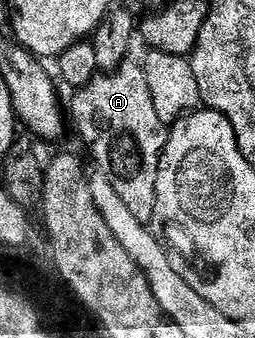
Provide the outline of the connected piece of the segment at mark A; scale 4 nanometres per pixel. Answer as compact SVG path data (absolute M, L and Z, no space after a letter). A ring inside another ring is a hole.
M127 62L115 72L99 74L88 86L77 89L68 116L78 127L79 138L90 147L90 156L98 163L97 171L110 181L134 217L149 225L156 216L156 178L168 128L156 115L156 106L152 106L145 67L134 63Z

